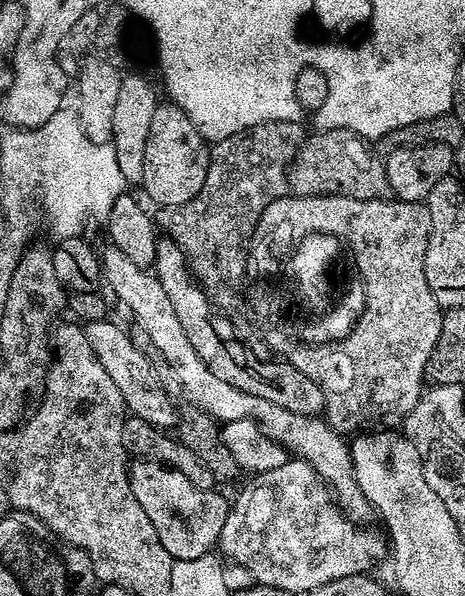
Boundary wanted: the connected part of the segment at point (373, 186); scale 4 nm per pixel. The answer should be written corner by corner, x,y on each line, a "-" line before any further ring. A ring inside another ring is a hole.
328,129
321,132
312,133
305,139
304,145
297,152
291,164
288,165
288,187
293,196
345,196
346,198
358,198
359,200
386,200
392,196
392,183
386,174
386,166
384,160
376,154
370,147
369,141
357,135
356,132
348,129

